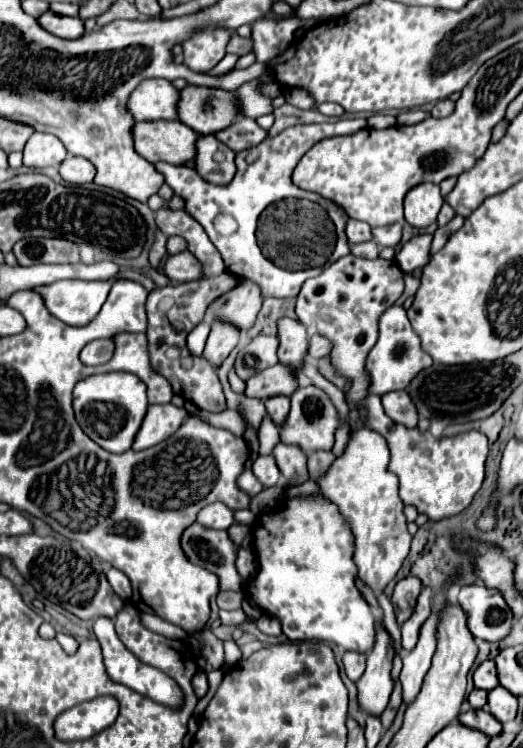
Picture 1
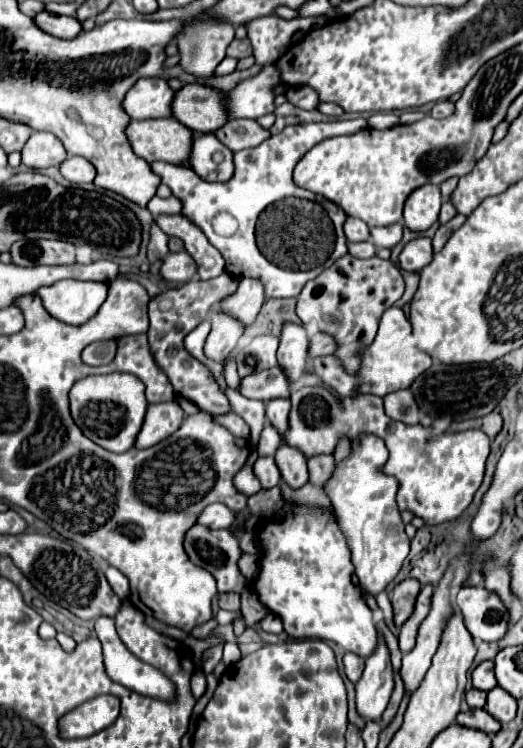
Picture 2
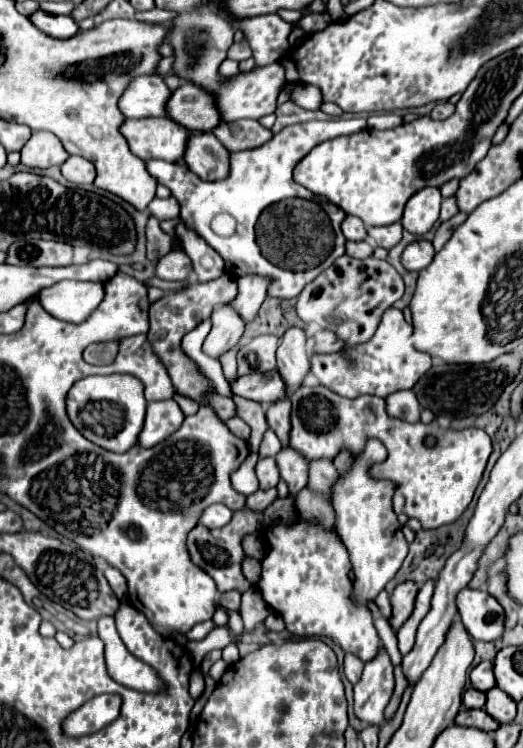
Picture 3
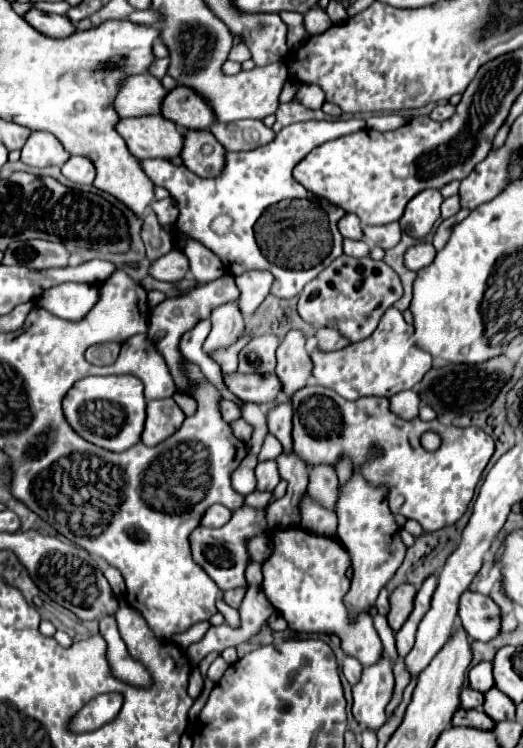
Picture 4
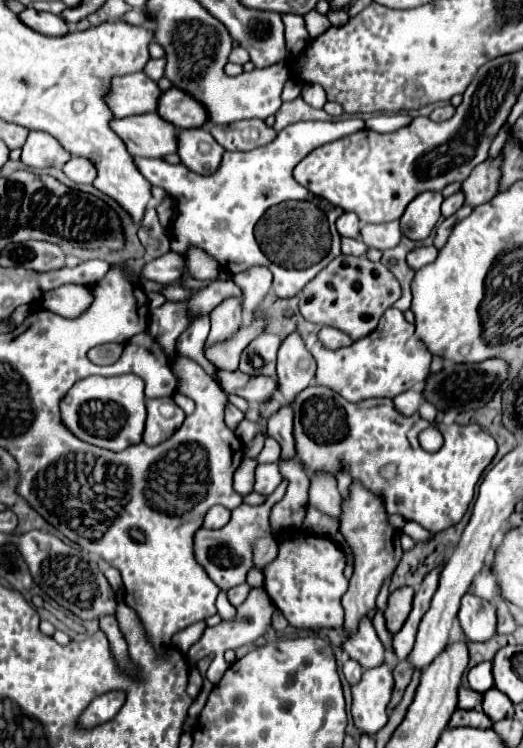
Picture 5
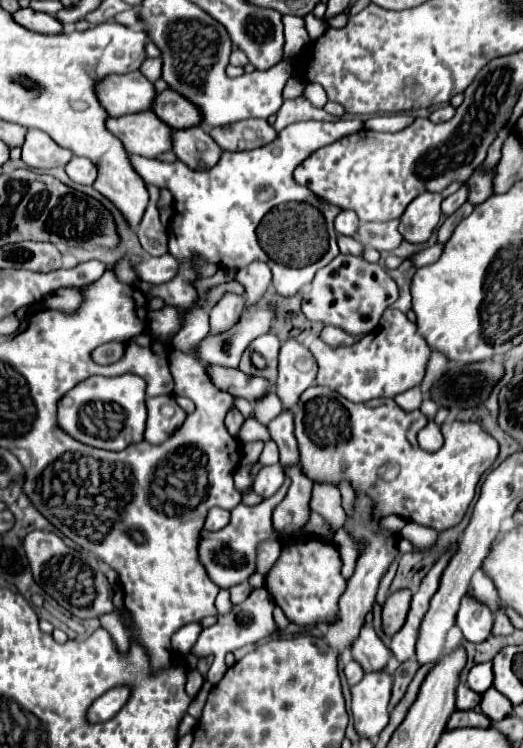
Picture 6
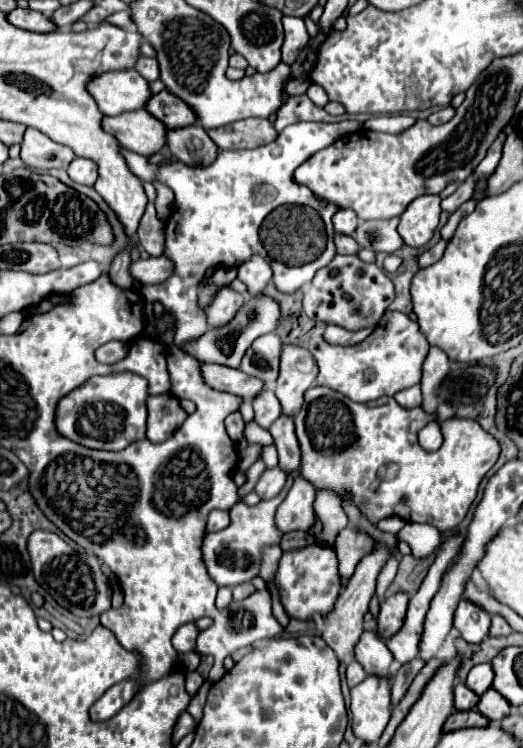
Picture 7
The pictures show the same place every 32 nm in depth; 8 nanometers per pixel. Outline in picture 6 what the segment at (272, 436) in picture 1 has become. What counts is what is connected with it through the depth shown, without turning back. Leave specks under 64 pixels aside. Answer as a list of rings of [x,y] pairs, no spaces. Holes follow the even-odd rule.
[[[268,440],[268,442],[264,444],[264,450],[262,450],[258,462],[260,462],[260,464],[276,464],[276,462],[278,462],[278,446],[276,446],[274,440]]]

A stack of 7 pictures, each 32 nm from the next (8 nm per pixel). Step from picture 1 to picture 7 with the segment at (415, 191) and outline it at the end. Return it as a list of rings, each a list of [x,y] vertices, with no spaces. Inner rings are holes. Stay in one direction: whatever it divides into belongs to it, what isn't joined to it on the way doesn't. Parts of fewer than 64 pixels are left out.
[[[438,194],[418,196],[400,216],[398,232],[408,246],[420,248],[432,238],[432,234],[440,222],[440,212],[442,212],[440,200],[442,198]]]

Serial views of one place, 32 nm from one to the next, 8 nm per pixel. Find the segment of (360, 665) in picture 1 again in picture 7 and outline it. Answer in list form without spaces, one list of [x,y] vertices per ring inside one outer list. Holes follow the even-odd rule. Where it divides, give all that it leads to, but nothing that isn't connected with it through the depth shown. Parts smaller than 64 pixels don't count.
[[[350,662],[346,666],[346,678],[348,678],[348,686],[350,688],[356,686],[356,684],[360,684],[364,680],[364,676],[366,676],[366,672],[364,672],[364,668],[358,662]]]

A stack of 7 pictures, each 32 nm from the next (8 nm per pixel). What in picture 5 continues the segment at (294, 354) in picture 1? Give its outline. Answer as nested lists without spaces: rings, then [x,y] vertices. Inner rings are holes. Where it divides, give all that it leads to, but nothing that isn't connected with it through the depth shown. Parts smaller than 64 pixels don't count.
[[[290,332],[280,348],[278,348],[278,386],[284,396],[284,402],[292,404],[296,398],[296,392],[306,388],[310,380],[314,378],[316,362],[312,360],[312,354],[306,350],[304,340],[298,332]]]

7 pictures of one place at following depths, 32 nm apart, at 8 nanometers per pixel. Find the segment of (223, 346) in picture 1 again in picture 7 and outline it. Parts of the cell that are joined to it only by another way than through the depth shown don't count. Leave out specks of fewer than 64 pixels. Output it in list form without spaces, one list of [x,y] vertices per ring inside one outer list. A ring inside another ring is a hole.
[[[222,288],[208,308],[210,328],[222,328],[230,324],[242,306],[244,306],[244,298],[238,292],[230,288]]]

